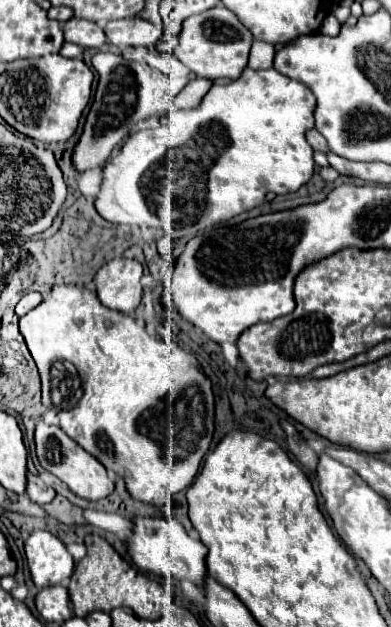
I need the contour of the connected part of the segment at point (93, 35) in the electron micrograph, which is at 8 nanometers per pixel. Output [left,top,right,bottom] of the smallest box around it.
[62,17,106,49]

